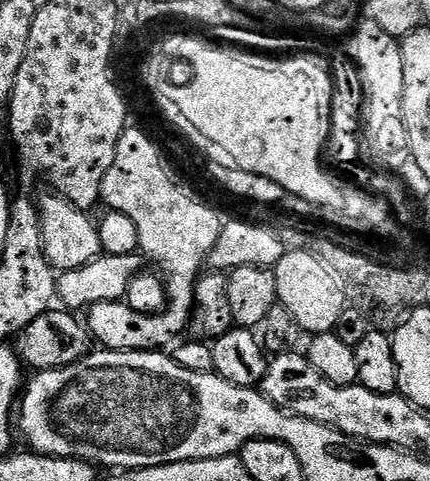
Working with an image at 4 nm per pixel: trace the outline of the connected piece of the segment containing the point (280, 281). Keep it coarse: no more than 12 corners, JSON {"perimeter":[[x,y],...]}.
{"perimeter":[[311,253],[273,271],[278,303],[304,333],[334,332],[345,301]]}

